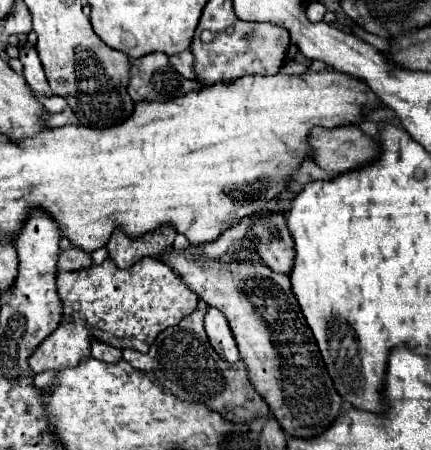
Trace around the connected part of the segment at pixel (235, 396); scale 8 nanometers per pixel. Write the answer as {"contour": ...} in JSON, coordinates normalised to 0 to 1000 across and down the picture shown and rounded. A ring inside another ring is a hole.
{"contour":[[[455,684],[450,693],[427,702],[418,720],[371,738],[339,787],[292,773],[283,778],[283,796],[329,827],[353,827],[371,844],[371,853],[418,889],[473,898],[478,907],[510,916],[529,938],[580,938],[589,929],[613,929],[617,920],[626,920],[626,907],[622,898],[613,898],[613,884],[585,862],[566,804],[529,809],[497,782],[473,738],[473,702],[478,689]]]}

